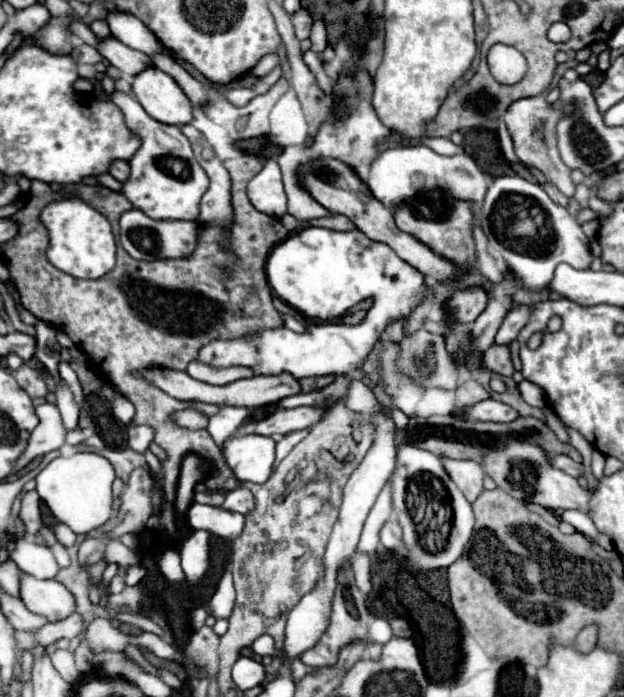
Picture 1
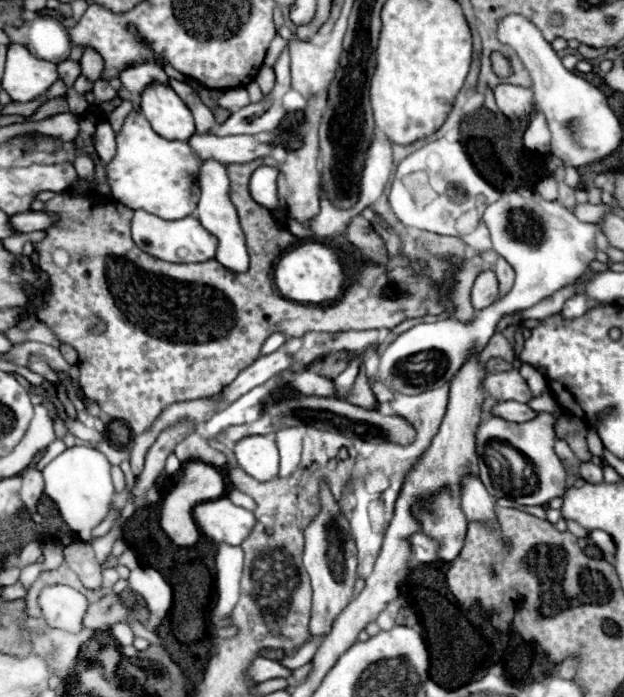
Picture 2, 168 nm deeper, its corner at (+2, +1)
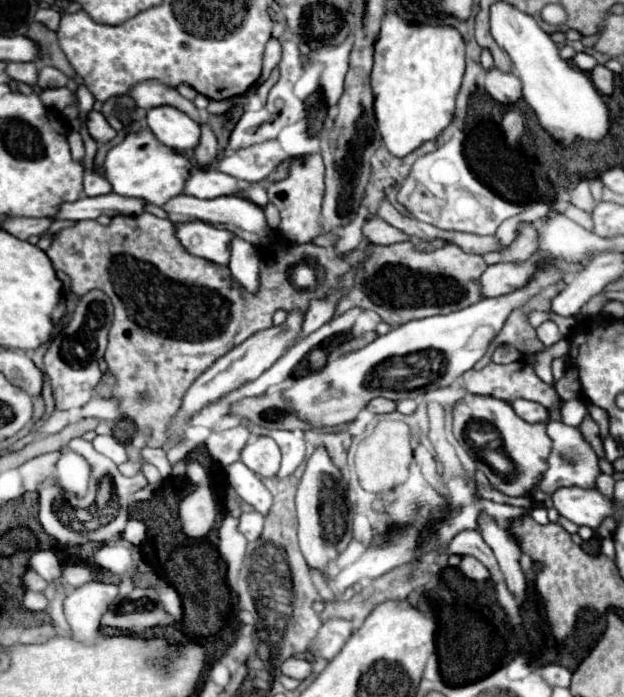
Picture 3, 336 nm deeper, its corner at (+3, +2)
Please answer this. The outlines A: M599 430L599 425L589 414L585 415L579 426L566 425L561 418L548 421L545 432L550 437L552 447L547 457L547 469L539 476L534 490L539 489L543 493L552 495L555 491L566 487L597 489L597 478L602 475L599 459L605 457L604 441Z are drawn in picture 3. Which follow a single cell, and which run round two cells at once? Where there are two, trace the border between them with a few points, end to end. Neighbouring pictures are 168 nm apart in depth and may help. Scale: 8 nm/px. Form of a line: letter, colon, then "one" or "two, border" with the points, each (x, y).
A: two, border (578, 426), (581, 434), (599, 458)

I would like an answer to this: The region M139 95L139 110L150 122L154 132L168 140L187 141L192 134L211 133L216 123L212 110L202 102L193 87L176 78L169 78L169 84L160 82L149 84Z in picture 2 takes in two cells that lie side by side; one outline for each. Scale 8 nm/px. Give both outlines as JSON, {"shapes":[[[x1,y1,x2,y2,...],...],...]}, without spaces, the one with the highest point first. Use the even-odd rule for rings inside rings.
{"shapes":[[[169,78,169,85,178,94,178,97,182,98,187,109,193,115,195,120,195,133,211,133,216,123,215,116,212,110,202,102,202,99,200,99,200,96,194,91,193,87,176,78]],[[154,82,139,95,139,110,156,134,168,140,182,141,187,141,195,134,193,115,169,84]]]}

